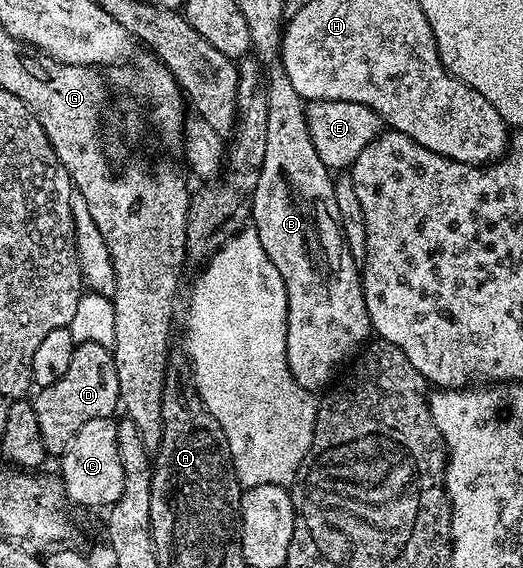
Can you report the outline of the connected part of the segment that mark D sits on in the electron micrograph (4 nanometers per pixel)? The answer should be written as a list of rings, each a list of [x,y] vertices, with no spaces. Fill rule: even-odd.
[[[83,341],[78,343],[71,354],[71,366],[67,366],[63,378],[59,382],[51,382],[51,386],[40,389],[32,397],[33,409],[36,417],[39,418],[39,434],[43,434],[43,444],[46,453],[50,457],[59,458],[69,448],[69,443],[91,422],[91,418],[110,418],[113,411],[118,411],[121,395],[119,394],[119,377],[115,374],[115,362],[112,351],[108,347],[100,345],[95,341]]]

